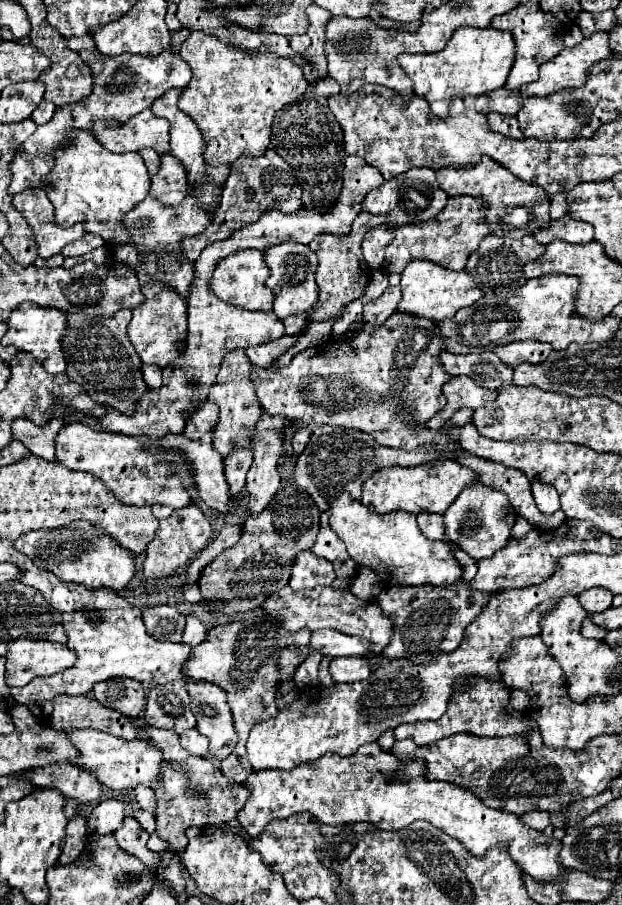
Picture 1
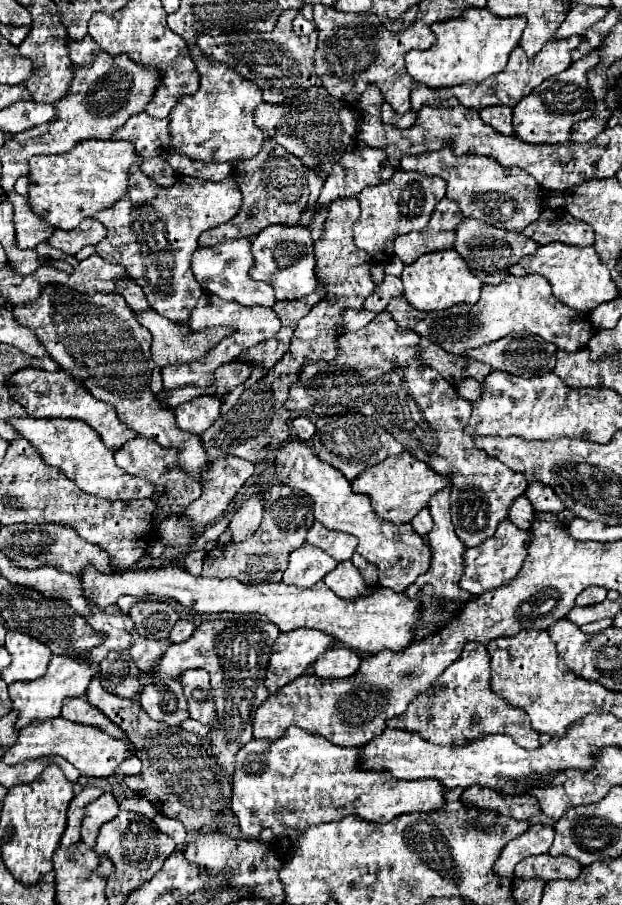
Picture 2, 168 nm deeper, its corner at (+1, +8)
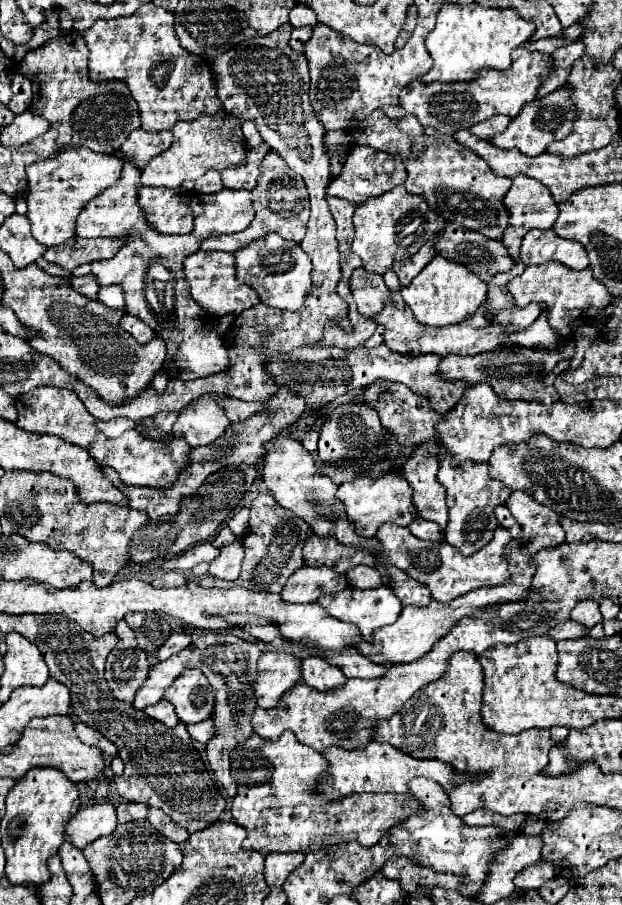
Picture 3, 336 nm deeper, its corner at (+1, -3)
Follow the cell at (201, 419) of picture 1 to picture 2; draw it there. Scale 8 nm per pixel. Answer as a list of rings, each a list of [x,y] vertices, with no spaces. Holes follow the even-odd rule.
[[[200,396],[192,402],[184,402],[176,406],[174,416],[176,424],[192,434],[202,434],[206,428],[210,428],[218,416],[220,416],[220,400],[214,396]]]

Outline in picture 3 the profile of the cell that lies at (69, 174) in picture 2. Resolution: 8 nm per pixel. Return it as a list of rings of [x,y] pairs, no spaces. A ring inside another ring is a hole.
[[[66,147],[50,159],[38,159],[26,169],[28,175],[28,213],[32,235],[46,247],[56,247],[76,235],[76,219],[80,211],[108,187],[120,179],[124,159],[94,153],[86,147]]]

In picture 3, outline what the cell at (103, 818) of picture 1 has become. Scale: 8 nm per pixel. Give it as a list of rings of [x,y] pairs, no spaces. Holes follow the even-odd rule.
[[[96,803],[82,807],[66,825],[66,835],[70,841],[84,849],[90,841],[102,835],[110,835],[116,829],[116,809],[110,803]]]

